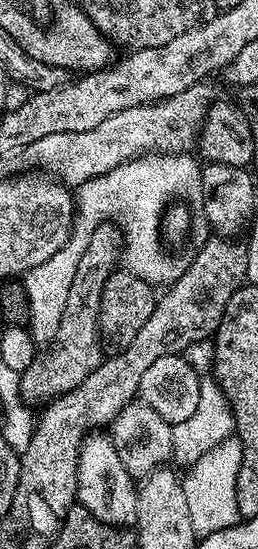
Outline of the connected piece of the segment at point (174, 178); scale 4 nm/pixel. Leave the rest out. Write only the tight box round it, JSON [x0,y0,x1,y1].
[23,152,201,348]

